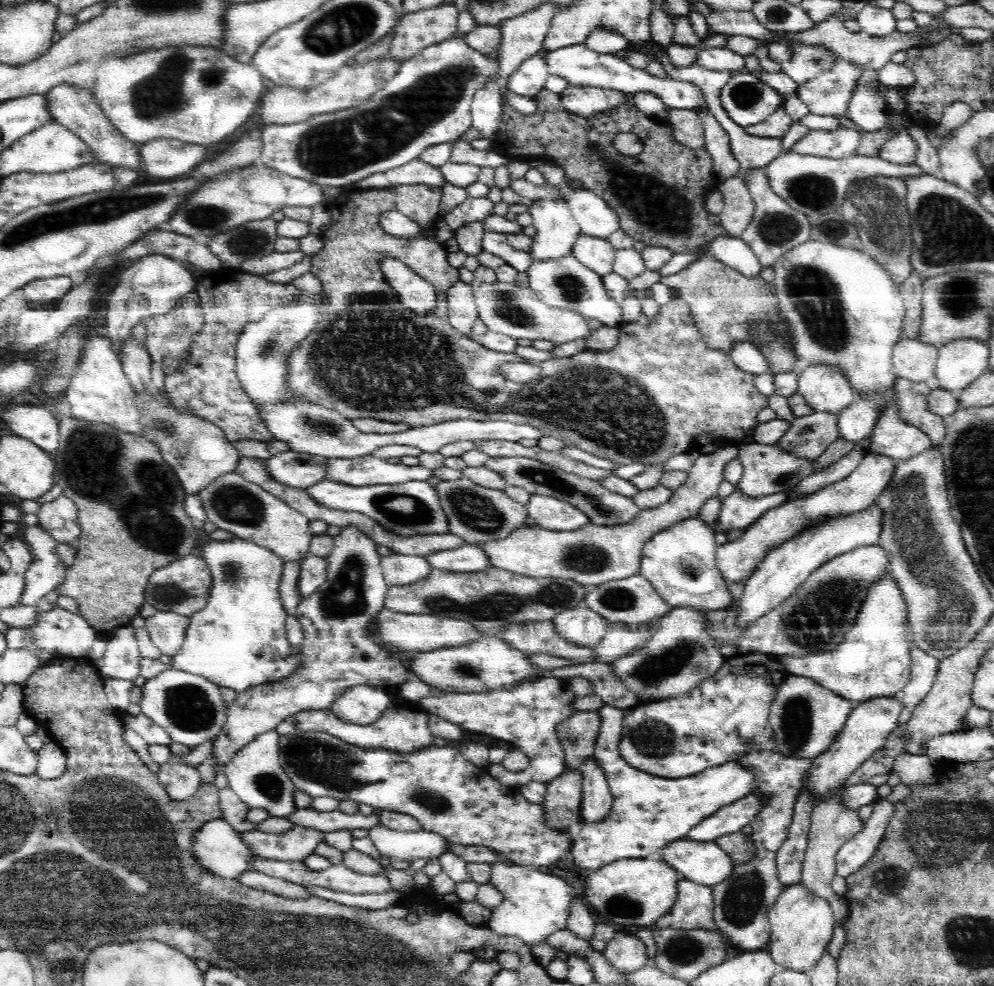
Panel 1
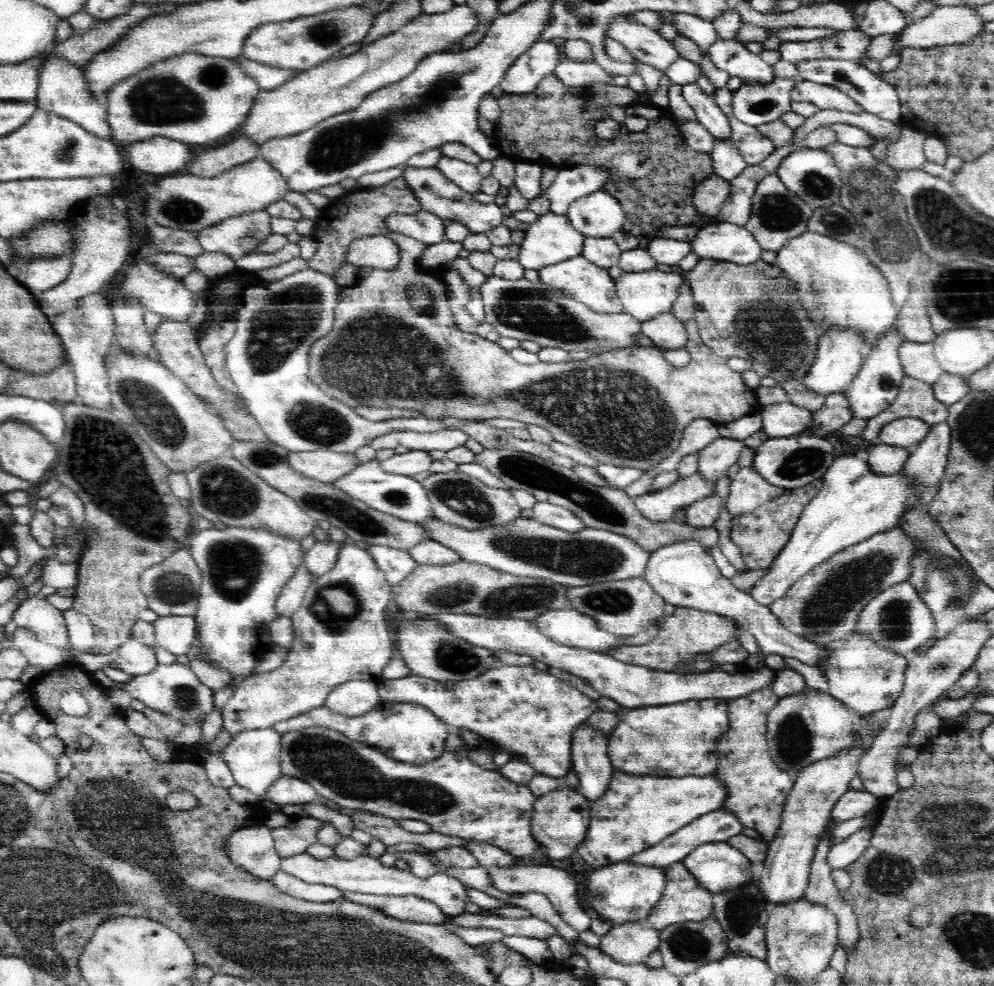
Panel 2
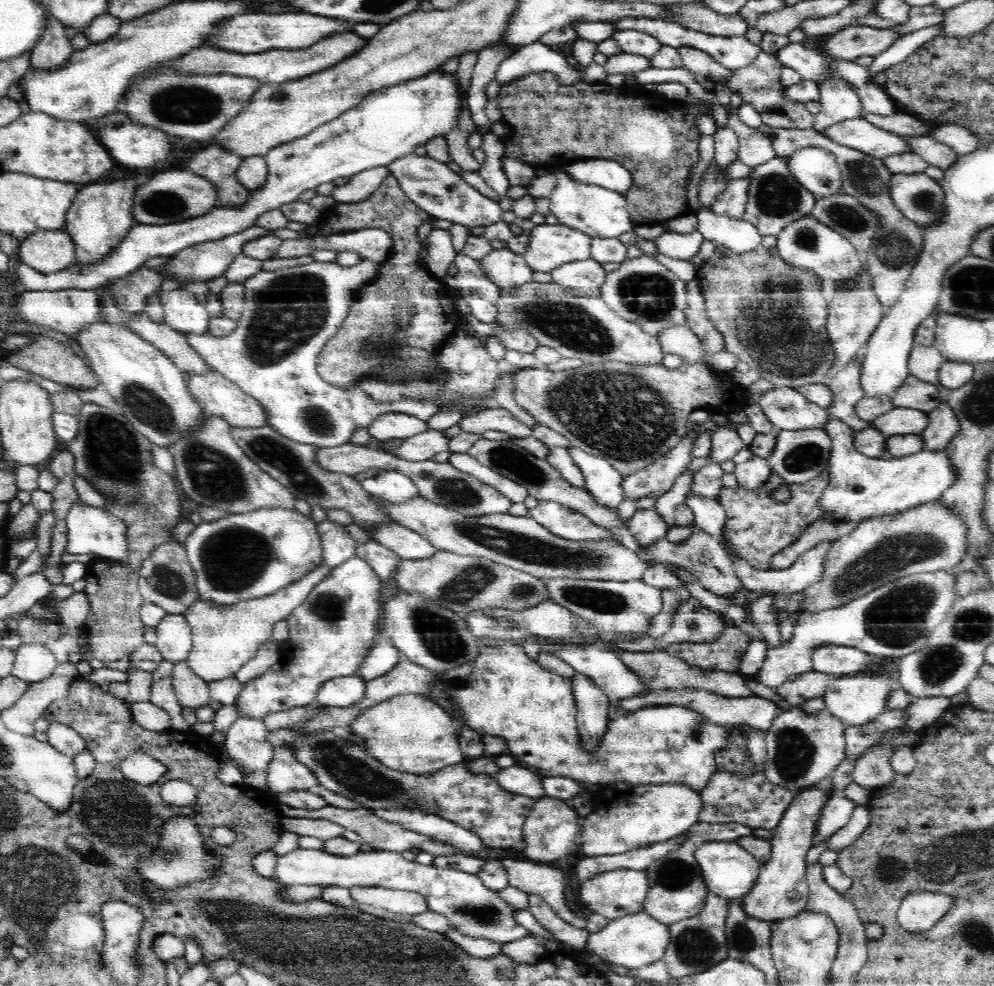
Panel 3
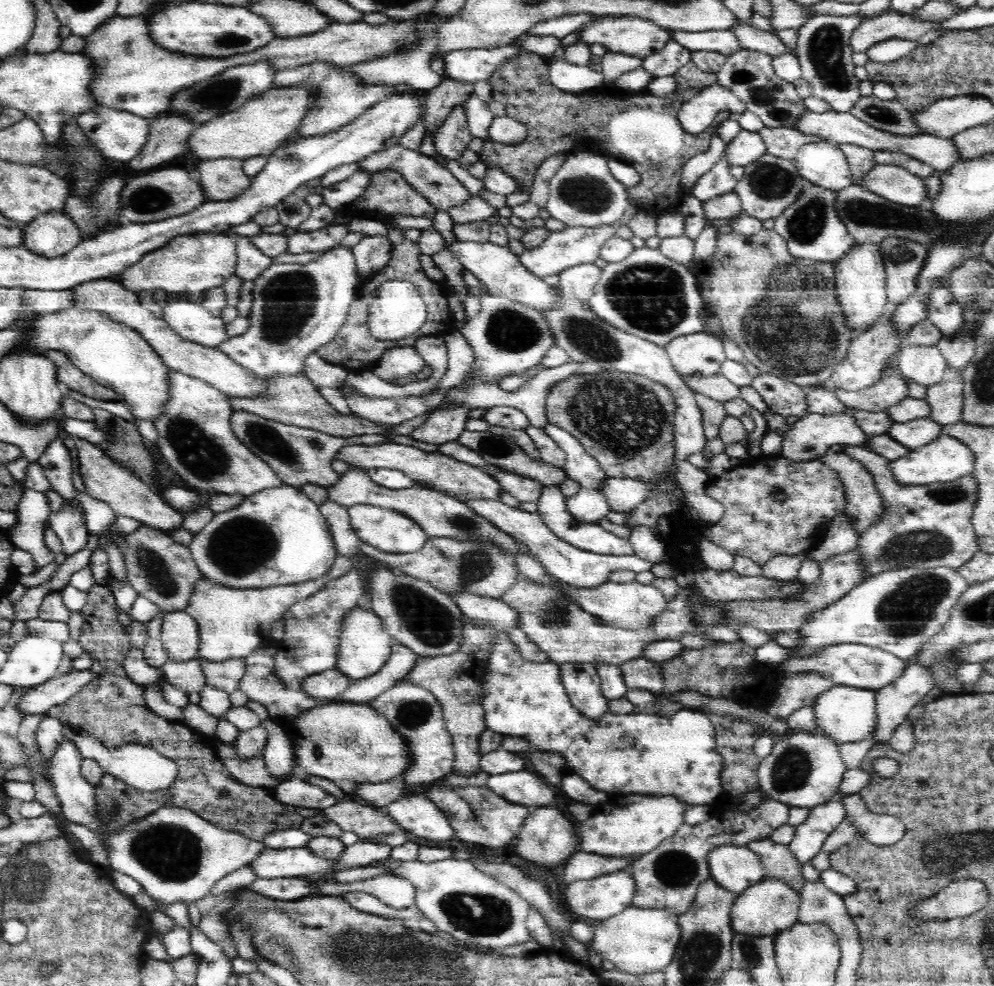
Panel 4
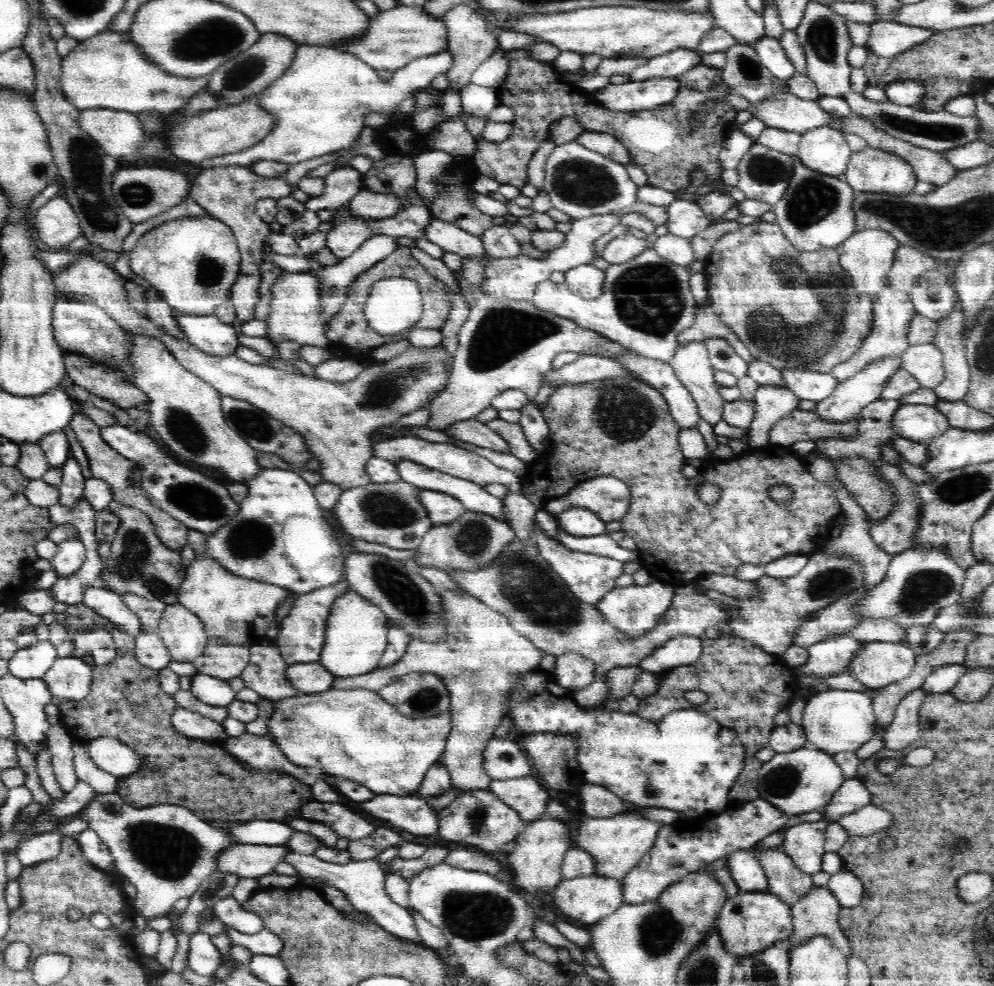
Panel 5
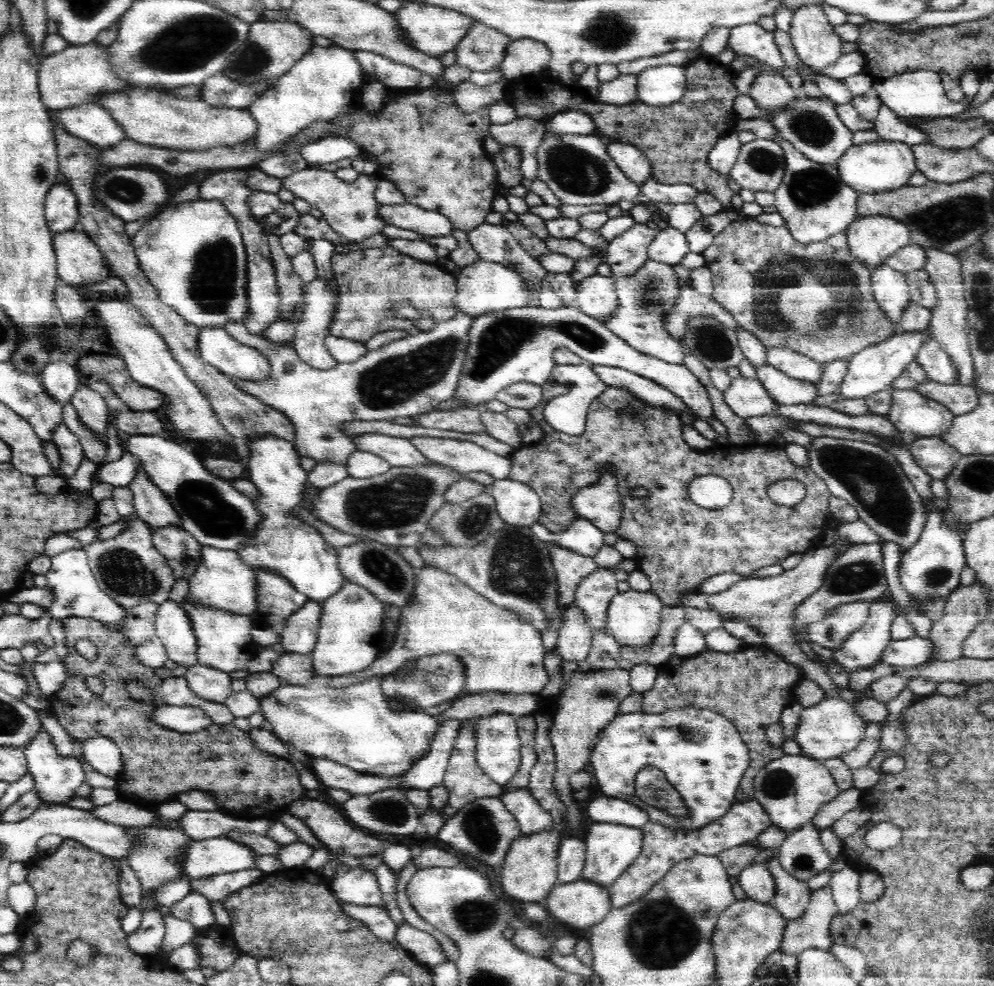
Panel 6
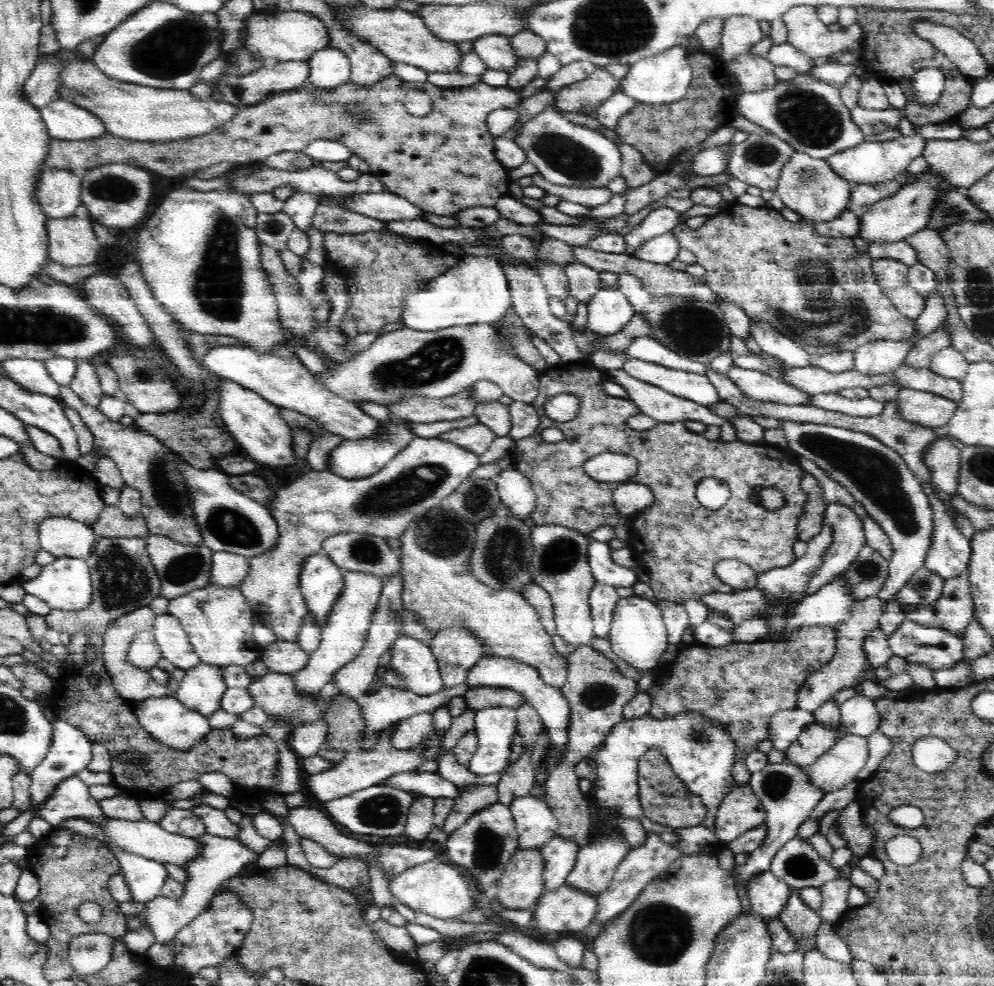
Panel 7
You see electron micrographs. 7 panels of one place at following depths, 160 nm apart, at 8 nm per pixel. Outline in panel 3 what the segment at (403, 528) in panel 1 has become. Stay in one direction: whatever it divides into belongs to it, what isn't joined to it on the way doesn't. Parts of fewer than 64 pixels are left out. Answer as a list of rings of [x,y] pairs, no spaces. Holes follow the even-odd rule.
[[[384,471],[363,479],[359,483],[369,495],[375,496],[383,502],[389,502],[389,504],[408,502],[419,496],[419,490],[414,481],[400,471]]]

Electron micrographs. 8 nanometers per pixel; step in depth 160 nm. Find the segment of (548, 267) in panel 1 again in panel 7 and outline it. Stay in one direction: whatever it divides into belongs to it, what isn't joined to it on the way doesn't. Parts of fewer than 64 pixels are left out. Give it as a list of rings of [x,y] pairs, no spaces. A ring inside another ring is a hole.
[[[600,287],[587,306],[587,327],[602,336],[622,330],[635,314],[630,302],[618,289]]]

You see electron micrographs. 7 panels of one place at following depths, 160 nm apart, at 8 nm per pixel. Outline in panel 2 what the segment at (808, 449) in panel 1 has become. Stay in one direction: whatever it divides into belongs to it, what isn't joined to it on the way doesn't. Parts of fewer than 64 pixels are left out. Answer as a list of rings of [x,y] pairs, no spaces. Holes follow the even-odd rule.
[[[847,391],[836,392],[826,396],[825,403],[812,413],[812,426],[809,426],[806,435],[816,438],[828,438],[830,432],[839,431],[852,420]]]

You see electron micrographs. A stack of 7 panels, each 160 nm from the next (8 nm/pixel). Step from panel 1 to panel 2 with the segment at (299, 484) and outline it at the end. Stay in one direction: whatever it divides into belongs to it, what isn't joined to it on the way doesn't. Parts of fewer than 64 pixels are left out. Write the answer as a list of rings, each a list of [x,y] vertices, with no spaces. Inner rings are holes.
[[[328,450],[290,451],[286,460],[292,470],[320,482],[336,481],[358,466],[356,454],[340,454]]]

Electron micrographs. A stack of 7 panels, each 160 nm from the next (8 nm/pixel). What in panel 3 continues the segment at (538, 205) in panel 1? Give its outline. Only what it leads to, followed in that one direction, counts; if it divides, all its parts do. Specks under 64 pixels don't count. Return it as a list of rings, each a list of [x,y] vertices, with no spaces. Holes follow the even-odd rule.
[[[546,224],[528,229],[530,244],[523,253],[533,271],[550,272],[563,264],[591,257],[592,237],[564,224]]]

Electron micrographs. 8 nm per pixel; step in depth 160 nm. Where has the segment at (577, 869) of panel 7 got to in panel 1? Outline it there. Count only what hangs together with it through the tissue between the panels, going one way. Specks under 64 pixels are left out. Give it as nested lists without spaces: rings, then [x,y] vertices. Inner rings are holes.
[[[605,704],[603,708],[597,711],[602,719],[600,724],[600,732],[596,737],[594,748],[592,751],[593,760],[601,768],[601,771],[608,781],[608,789],[613,797],[613,804],[610,814],[606,816],[606,820],[598,822],[598,824],[581,824],[576,829],[571,830],[570,839],[572,839],[572,856],[574,856],[574,864],[585,868],[587,872],[593,872],[622,859],[639,859],[644,857],[654,857],[659,850],[672,841],[682,839],[686,836],[686,832],[690,828],[694,828],[700,821],[706,820],[712,813],[718,812],[720,808],[727,804],[732,804],[744,796],[753,792],[756,783],[754,771],[746,765],[742,765],[740,761],[732,761],[715,767],[707,768],[693,776],[683,778],[663,778],[653,776],[640,769],[634,768],[626,763],[620,755],[620,740],[622,738],[623,721],[626,714],[625,710],[614,708]]]

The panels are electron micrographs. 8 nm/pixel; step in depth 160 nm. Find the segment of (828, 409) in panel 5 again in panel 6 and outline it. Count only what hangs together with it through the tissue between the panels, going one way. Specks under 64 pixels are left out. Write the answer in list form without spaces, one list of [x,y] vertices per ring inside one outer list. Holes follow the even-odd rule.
[[[931,327],[920,332],[898,332],[887,339],[862,348],[860,352],[847,360],[847,373],[840,383],[839,392],[844,398],[866,398],[869,395],[889,388],[891,384],[906,370],[906,366],[915,360],[922,343],[931,336]]]

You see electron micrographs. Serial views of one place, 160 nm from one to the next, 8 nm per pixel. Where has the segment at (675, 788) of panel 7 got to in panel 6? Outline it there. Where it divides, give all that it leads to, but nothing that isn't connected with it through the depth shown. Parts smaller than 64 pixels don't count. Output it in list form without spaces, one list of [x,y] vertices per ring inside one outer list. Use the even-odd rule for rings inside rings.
[[[646,766],[637,772],[635,779],[636,796],[645,806],[666,811],[672,817],[687,817],[684,799],[668,783],[666,774],[655,766]]]

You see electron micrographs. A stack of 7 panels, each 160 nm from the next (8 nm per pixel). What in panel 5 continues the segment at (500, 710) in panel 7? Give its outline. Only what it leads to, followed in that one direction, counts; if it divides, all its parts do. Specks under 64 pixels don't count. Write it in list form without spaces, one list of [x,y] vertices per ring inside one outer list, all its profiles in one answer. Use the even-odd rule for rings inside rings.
[[[494,735],[483,752],[483,767],[491,780],[508,780],[530,776],[532,765],[522,754],[518,742]]]

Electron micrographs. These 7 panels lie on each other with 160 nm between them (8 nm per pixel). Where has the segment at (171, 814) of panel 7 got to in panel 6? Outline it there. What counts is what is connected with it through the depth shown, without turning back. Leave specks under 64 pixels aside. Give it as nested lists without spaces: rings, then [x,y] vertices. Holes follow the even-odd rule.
[[[116,801],[112,804],[96,805],[91,811],[98,820],[117,824],[141,827],[146,825],[163,825],[153,809],[126,801]],[[191,802],[190,809],[176,822],[176,825],[182,827],[186,831],[186,835],[192,837],[192,840],[199,841],[207,838],[224,837],[232,830],[266,836],[268,828],[272,826],[274,820],[275,818],[246,820],[236,816],[232,817],[232,814],[220,810],[201,811]]]

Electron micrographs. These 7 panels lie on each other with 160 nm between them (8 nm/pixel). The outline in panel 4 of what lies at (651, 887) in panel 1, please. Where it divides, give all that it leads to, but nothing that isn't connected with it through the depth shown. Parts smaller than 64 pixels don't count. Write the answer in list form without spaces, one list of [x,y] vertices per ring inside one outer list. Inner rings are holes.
[[[629,870],[568,883],[564,891],[573,912],[590,920],[606,920],[632,906],[636,881]]]

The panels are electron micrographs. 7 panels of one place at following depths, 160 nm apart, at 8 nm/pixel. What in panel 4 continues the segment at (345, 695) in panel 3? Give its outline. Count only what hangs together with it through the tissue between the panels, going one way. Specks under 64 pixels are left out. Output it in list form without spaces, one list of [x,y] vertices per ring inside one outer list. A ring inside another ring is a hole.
[[[337,669],[310,676],[303,681],[304,692],[315,699],[335,700],[348,689],[351,679]]]

